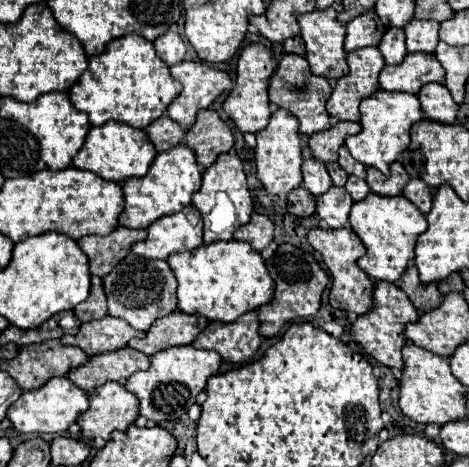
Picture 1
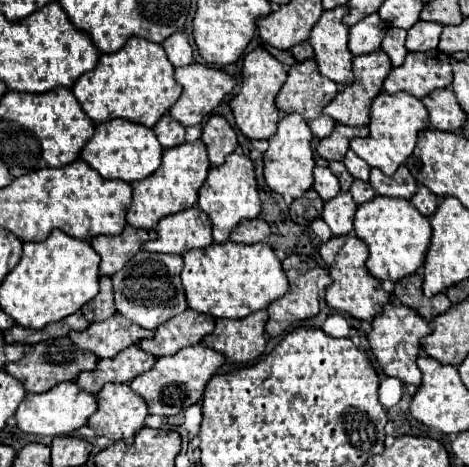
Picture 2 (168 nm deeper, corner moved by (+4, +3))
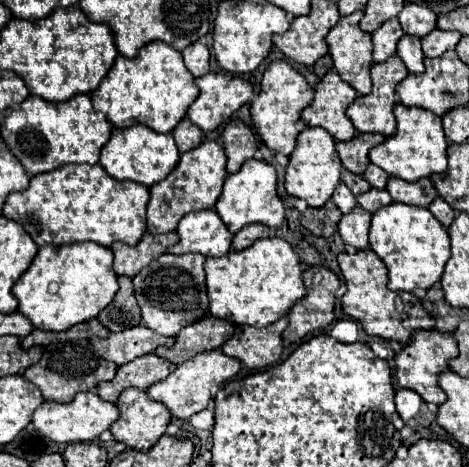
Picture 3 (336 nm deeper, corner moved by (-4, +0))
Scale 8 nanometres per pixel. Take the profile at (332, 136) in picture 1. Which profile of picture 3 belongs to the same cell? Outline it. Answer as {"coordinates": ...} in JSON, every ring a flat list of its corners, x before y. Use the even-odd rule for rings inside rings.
{"coordinates":[[356,134,348,142,336,142,336,152,346,170,354,174,362,174,364,168,370,164,368,150,382,142,384,142,382,134]]}

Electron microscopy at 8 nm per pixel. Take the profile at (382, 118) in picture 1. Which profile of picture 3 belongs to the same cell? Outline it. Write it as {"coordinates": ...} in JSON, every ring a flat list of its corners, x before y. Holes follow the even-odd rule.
{"coordinates":[[404,104,394,106,394,116,398,120,396,136,388,136,382,144,370,150,372,164,380,166,390,176,396,176,408,182,416,182,418,178,430,176,434,172,444,172,448,142,442,130,442,118,424,108,404,106]]}

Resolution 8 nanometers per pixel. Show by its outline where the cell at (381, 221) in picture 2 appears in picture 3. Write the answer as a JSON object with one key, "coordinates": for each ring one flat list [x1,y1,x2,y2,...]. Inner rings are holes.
{"coordinates":[[392,202,372,214,370,248,388,268,388,288,412,292,414,288,428,290,440,280,450,256,450,238,446,228,430,214,428,208]]}

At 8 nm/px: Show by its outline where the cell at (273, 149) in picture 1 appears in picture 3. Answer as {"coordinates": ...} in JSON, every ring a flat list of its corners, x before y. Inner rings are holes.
{"coordinates":[[306,126,296,140,296,148,290,154,290,162,286,166,286,176,284,176,284,188,290,196,302,198,308,202,308,206,324,206,326,200,332,196,336,184,340,182,340,172,342,164,340,158,336,156,334,150,334,140,332,136,320,128,320,126]]}

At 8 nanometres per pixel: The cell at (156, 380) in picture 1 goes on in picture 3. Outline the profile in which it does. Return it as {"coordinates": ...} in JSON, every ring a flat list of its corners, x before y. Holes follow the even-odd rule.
{"coordinates":[[210,350,210,352,202,352,196,354,192,360,186,360,184,364,180,364,170,376,166,376,164,380,152,384,146,394,156,400,162,402,170,414,174,418,180,420,188,420,190,416,194,416,196,412,204,410,208,406,208,402,212,400,214,392,218,388,222,388,228,380,232,380,236,376,236,372,240,370,240,362,236,358,226,356,222,350]]}

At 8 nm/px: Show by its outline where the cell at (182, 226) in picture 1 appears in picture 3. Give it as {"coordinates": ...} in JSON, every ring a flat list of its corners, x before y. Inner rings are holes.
{"coordinates":[[207,209,186,214,178,228,180,240,168,248,170,254,188,254,198,252,204,256,224,256,230,248,232,234,216,214,216,210]]}

